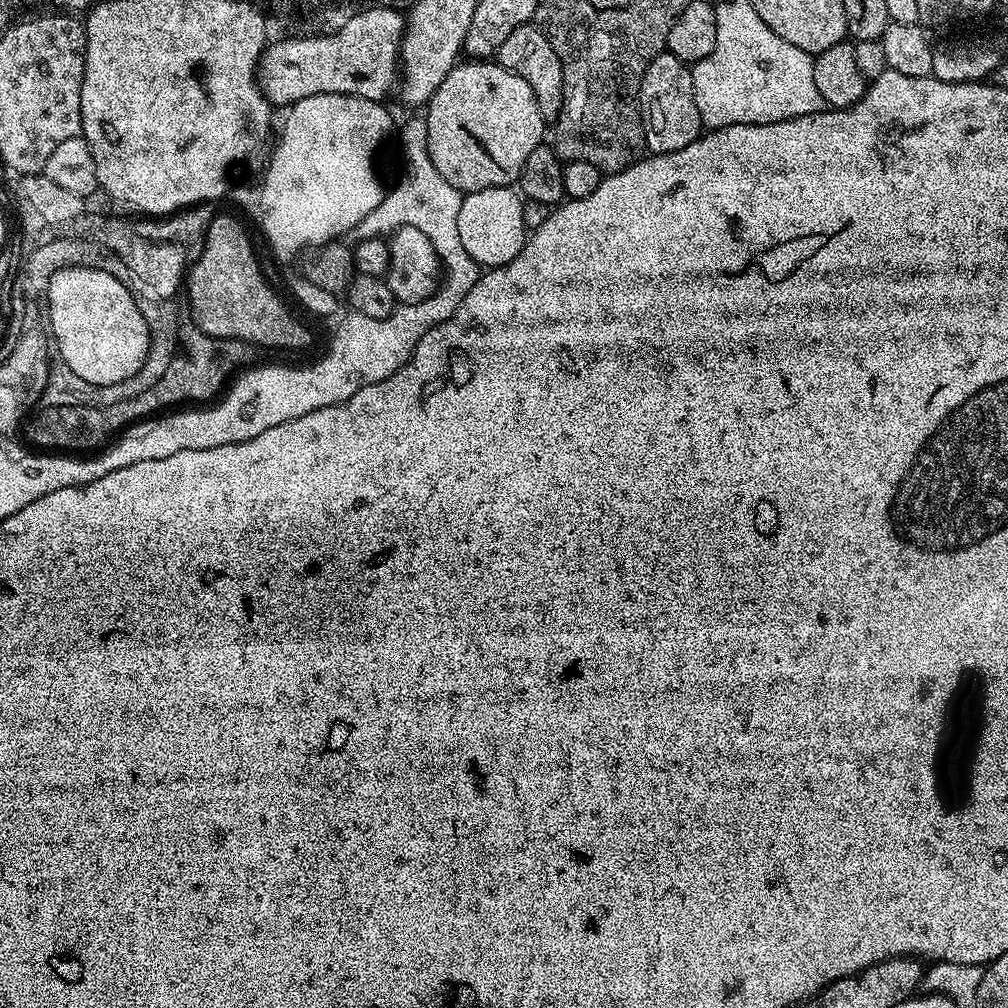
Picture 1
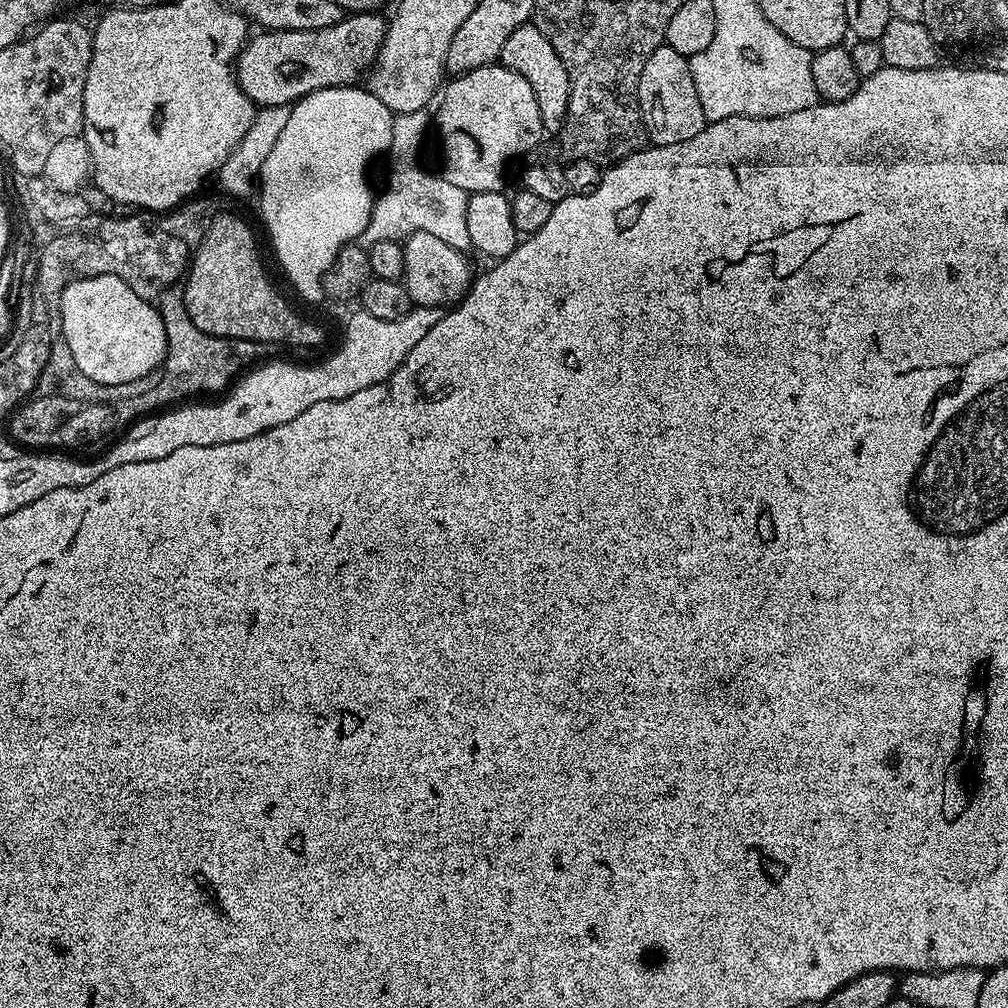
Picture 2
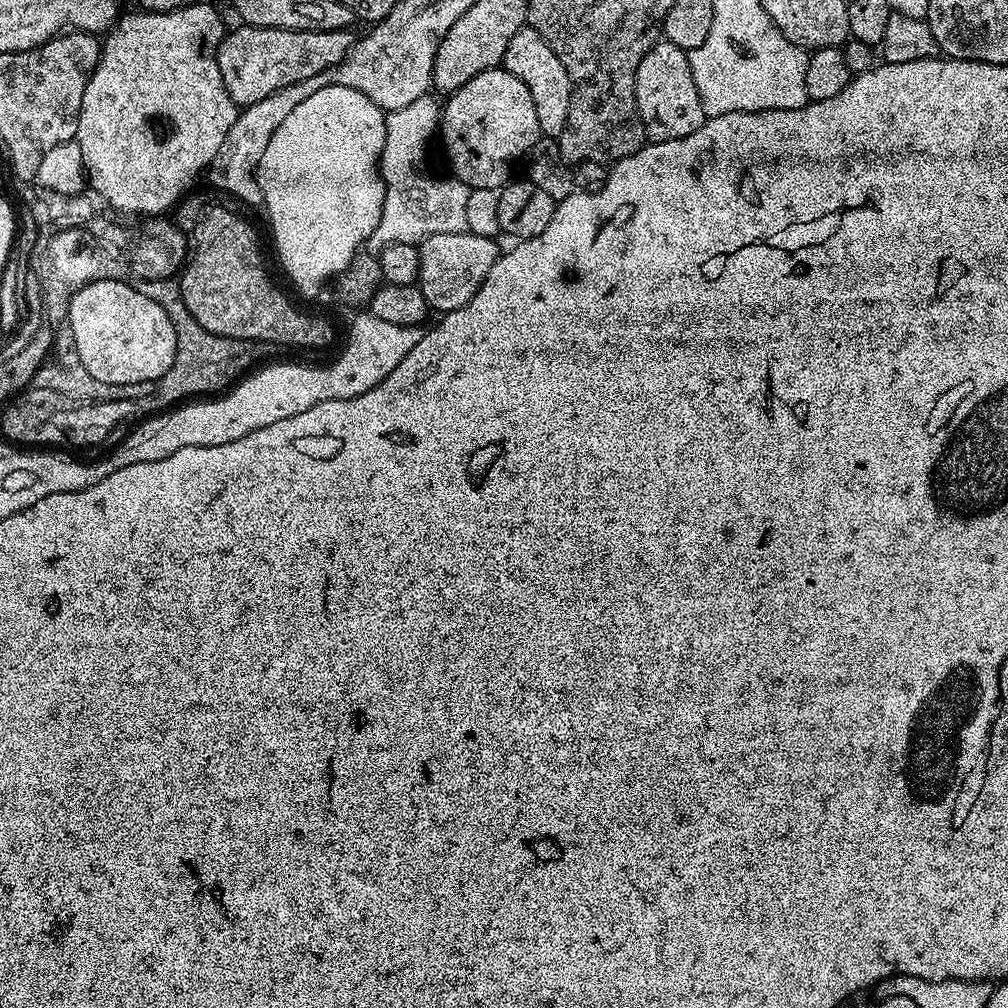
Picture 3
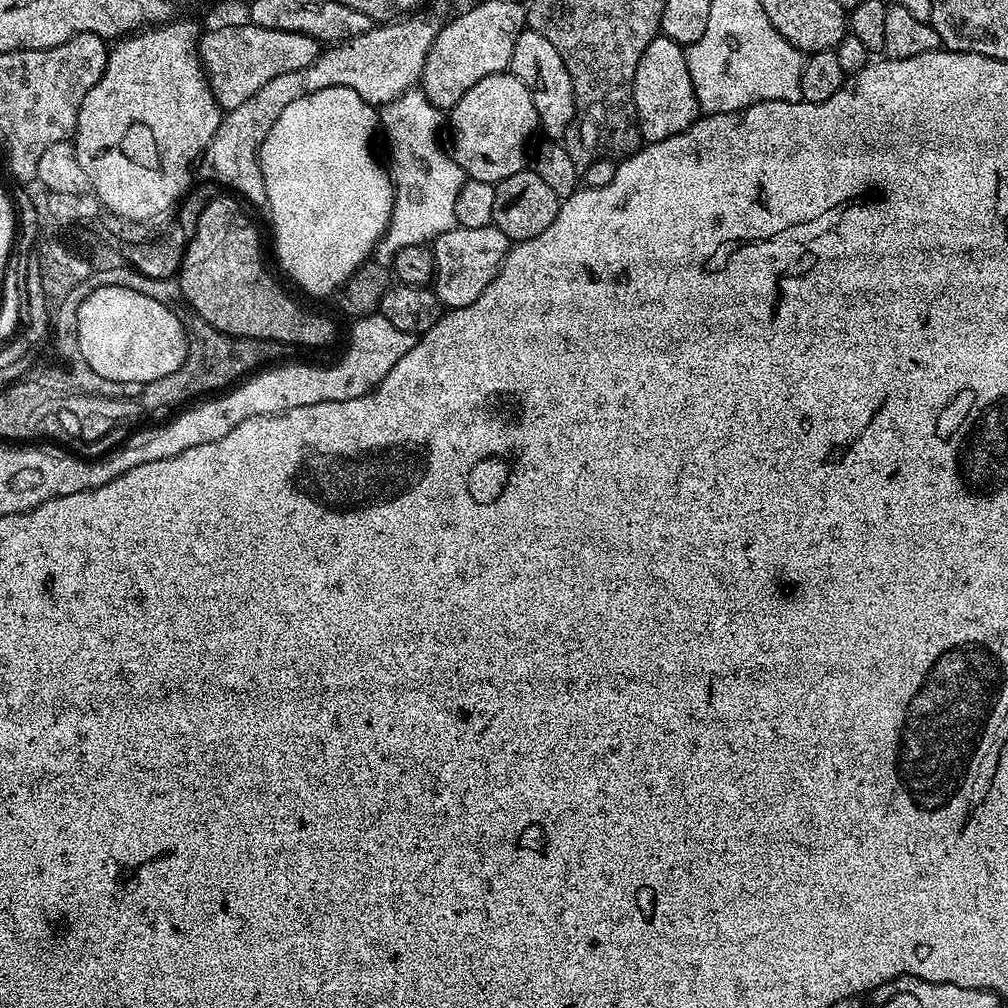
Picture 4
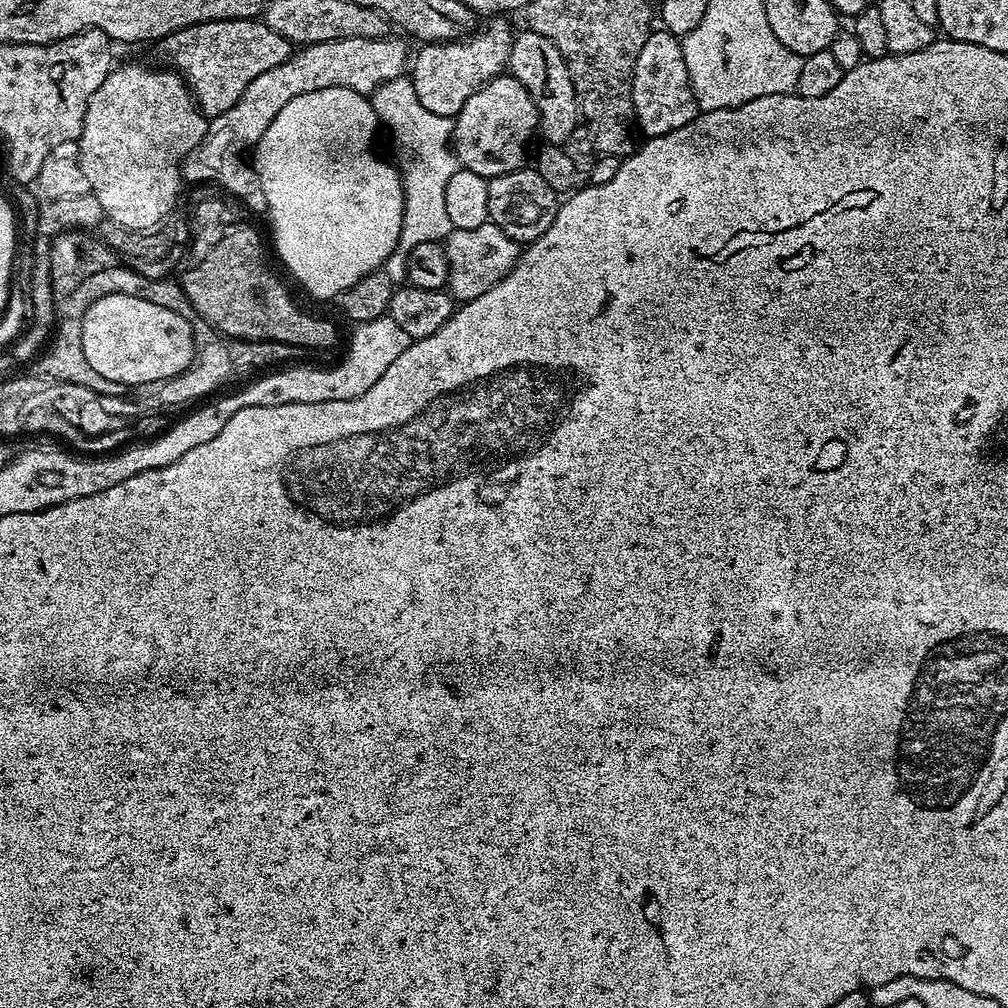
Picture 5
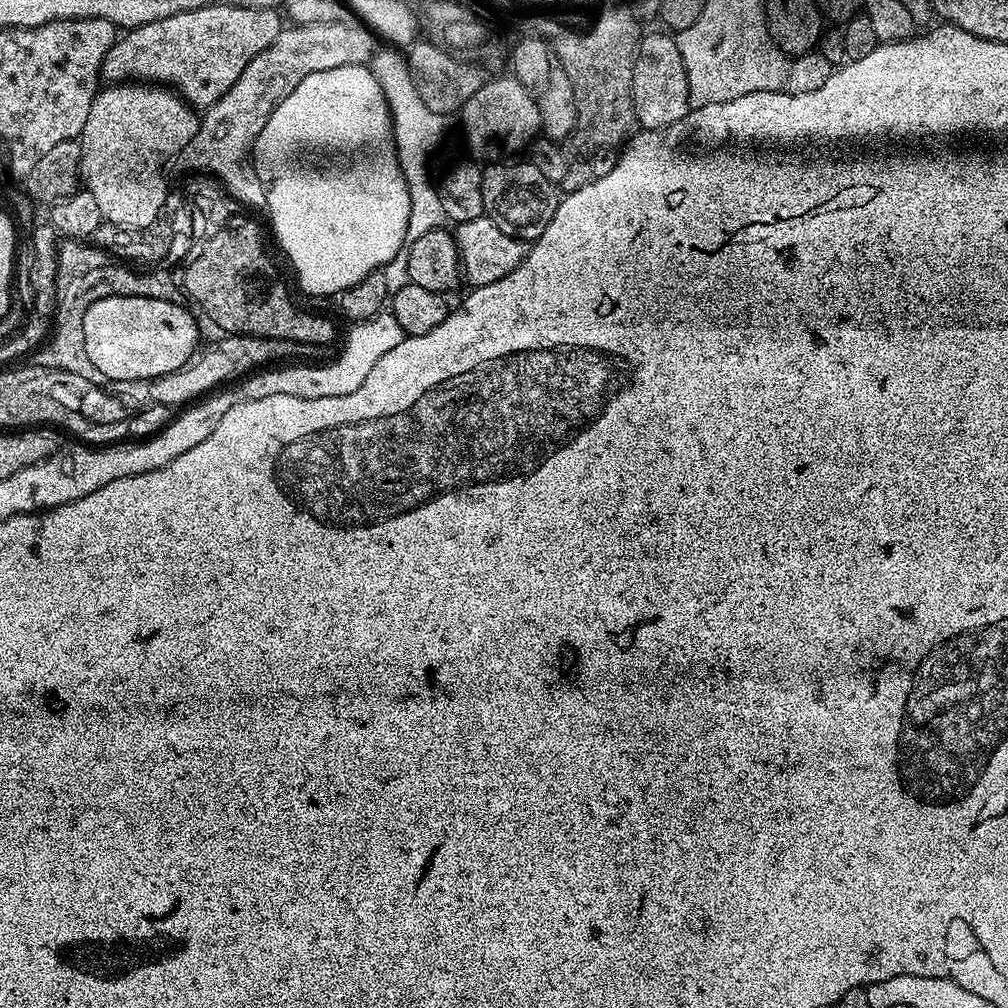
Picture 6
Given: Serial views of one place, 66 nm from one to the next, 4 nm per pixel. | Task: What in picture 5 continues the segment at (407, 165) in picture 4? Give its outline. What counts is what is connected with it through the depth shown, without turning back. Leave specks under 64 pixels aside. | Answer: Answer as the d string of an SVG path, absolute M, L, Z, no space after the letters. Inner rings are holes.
M407 75L378 86L370 99L377 121L383 127L385 124L392 135L392 148L396 151L394 163L400 173L400 185L404 188L402 230L395 250L382 265L382 271L394 286L398 286L407 279L408 254L414 246L422 246L422 242L443 241L452 233L445 197L446 186L458 169L458 161L450 147L449 117L430 114L430 110L418 102L418 94L414 94L414 86Z

